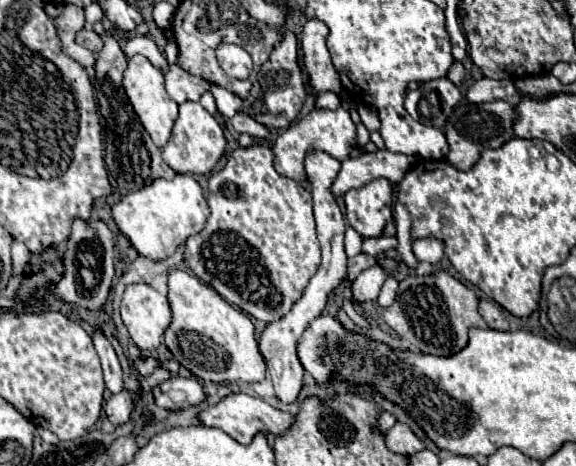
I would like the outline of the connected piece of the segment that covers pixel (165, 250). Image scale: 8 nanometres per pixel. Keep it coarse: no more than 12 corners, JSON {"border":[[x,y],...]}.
{"border":[[200,183],[124,195],[112,217],[136,251],[170,257],[210,215]]}

